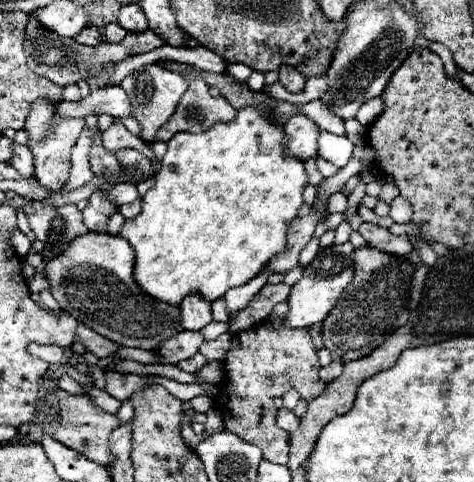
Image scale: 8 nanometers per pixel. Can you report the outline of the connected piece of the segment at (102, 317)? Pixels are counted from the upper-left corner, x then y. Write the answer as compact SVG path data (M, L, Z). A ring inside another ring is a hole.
M113 234L79 236L75 244L45 266L45 278L51 284L57 304L81 324L119 346L157 350L161 342L183 332L181 308L165 304L145 294L133 278L135 250L131 244Z

